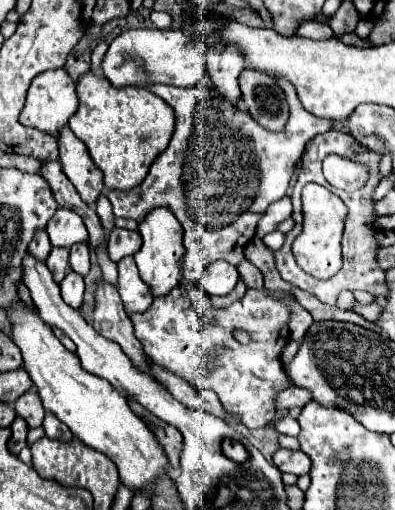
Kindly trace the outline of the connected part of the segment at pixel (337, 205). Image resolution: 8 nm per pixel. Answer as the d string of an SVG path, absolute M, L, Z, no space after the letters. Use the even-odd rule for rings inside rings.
M306 184L302 190L302 214L304 214L304 228L300 236L292 244L294 258L298 266L314 278L330 278L342 266L342 252L340 252L340 238L346 220L346 206L344 202L326 190L320 184Z

